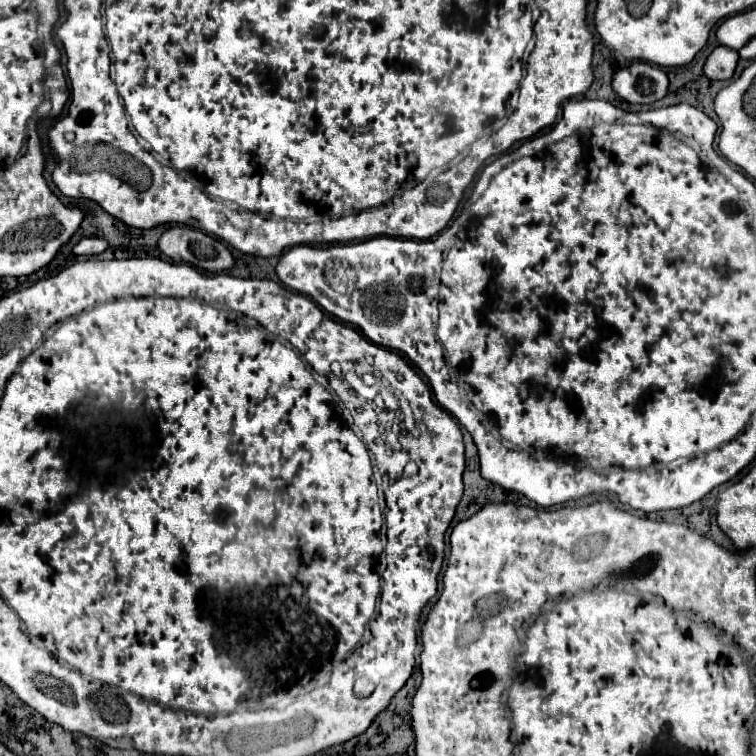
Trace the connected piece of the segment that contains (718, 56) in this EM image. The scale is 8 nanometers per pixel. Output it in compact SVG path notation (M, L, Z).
M717 46L707 58L707 62L703 66L703 74L711 80L729 80L735 72L737 60L739 60L739 56L735 50L727 48L727 46Z

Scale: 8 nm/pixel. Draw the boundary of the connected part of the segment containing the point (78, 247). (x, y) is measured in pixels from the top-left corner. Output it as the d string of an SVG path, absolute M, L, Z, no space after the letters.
M83 238L73 246L73 254L95 256L95 254L101 254L105 248L107 248L107 242L103 238Z

